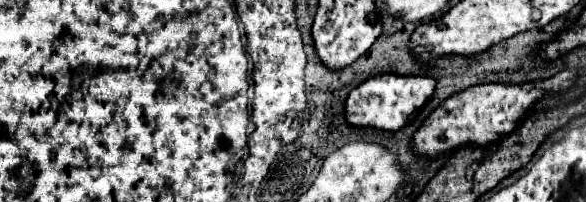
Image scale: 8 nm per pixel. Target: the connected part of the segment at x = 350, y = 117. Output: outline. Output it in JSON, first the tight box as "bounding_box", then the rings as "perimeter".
{"bounding_box":[345,75,435,131],"perimeter":[[[379,75],[357,85],[345,101],[345,121],[353,127],[375,127],[383,131],[399,131],[409,123],[411,115],[423,107],[423,103],[433,95],[435,79],[431,77],[399,77],[399,75]]]}

